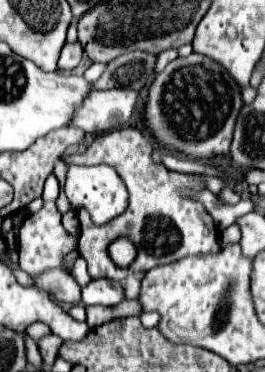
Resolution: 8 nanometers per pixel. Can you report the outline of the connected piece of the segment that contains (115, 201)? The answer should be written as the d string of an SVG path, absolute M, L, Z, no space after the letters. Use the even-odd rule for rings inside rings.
M72 165L68 167L66 175L66 197L70 201L70 207L74 211L86 209L96 225L104 225L110 219L122 215L128 207L128 191L118 173L110 169L108 165L98 165L98 167L78 167Z

